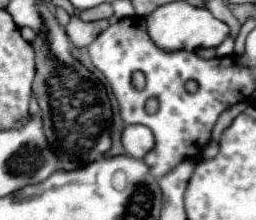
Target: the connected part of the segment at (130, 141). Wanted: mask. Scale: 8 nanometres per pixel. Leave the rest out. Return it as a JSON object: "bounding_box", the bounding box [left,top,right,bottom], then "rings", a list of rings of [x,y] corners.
{"bounding_box":[122,126,154,158],"rings":[[[126,126],[122,134],[126,154],[132,158],[144,158],[154,148],[154,134],[148,126]]]}

